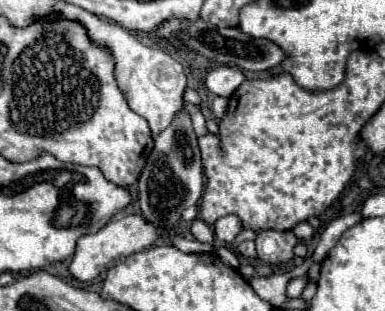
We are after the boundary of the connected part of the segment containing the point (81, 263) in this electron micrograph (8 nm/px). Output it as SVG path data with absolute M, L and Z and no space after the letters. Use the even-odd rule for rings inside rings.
M122 215L122 217L114 217L110 223L106 223L106 227L102 227L100 231L92 233L92 235L82 235L76 243L76 251L74 257L68 265L70 275L76 281L92 281L96 279L104 269L112 267L112 261L120 261L132 253L144 251L148 249L154 239L160 237L160 229L154 227L152 223L144 221L144 217L140 215Z

